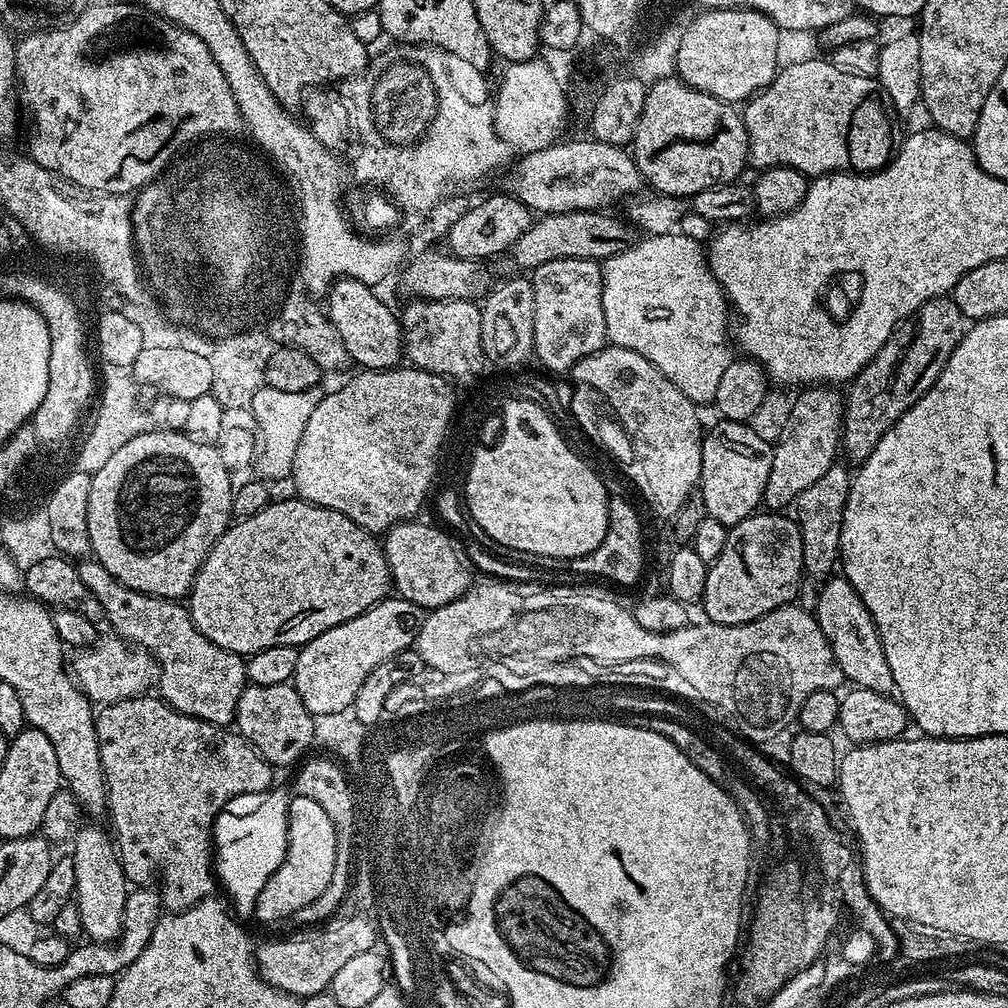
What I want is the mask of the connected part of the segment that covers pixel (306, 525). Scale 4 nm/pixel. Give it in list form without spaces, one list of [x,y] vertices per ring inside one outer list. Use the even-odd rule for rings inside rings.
[[[291,499],[280,500],[277,504],[276,501],[269,502],[258,514],[237,519],[221,534],[216,545],[209,550],[199,572],[196,573],[192,590],[186,597],[186,607],[192,616],[194,626],[198,626],[198,630],[202,630],[202,634],[206,634],[206,638],[210,638],[210,642],[214,642],[214,646],[222,646],[222,650],[230,650],[247,658],[253,652],[261,652],[270,646],[303,646],[314,638],[318,638],[318,634],[326,634],[326,630],[350,622],[350,618],[358,618],[367,608],[373,608],[375,604],[379,604],[389,595],[388,563],[384,557],[381,541],[373,533],[350,522],[350,518],[346,518],[346,514],[338,514],[333,508],[319,508],[316,504],[310,504],[306,500]]]

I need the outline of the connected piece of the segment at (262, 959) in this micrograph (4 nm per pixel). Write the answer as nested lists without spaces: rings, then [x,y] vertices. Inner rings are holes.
[[[332,924],[328,932],[317,927],[293,931],[292,936],[281,940],[268,940],[255,949],[256,967],[260,976],[270,986],[297,998],[313,996],[331,989],[334,974],[346,962],[350,962],[348,950],[352,948],[352,934],[346,934],[346,924]]]

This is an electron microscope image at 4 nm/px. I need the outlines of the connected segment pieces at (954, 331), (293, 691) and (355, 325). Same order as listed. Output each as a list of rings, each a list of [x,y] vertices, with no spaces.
[[[938,296],[926,302],[915,314],[893,330],[886,338],[886,346],[874,354],[874,358],[860,371],[846,388],[844,401],[844,427],[842,429],[842,452],[848,455],[847,463],[859,466],[874,454],[874,446],[934,386],[938,374],[946,366],[950,354],[962,342],[966,321],[962,310],[948,296]]]
[[[249,683],[242,690],[242,698],[238,698],[234,728],[256,747],[256,752],[266,763],[279,766],[295,765],[305,755],[303,752],[313,747],[318,731],[315,723],[312,712],[306,710],[302,698],[298,698],[298,690],[291,683],[278,686]]]
[[[347,278],[336,281],[326,293],[326,313],[334,324],[334,329],[338,330],[338,335],[342,345],[346,346],[349,361],[353,365],[359,366],[364,370],[377,372],[383,368],[395,368],[405,359],[404,355],[404,331],[400,329],[399,315],[388,304],[383,304],[378,297],[375,296],[373,289],[367,284],[358,282],[357,280],[349,280]]]

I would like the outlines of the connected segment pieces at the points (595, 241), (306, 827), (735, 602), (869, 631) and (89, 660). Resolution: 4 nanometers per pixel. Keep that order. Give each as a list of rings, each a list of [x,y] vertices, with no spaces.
[[[581,208],[576,212],[553,212],[541,215],[512,245],[510,257],[512,256],[512,264],[516,267],[513,269],[531,270],[546,262],[554,262],[562,258],[582,258],[597,262],[609,260],[614,254],[626,250],[633,244],[634,228],[627,219],[619,220],[616,216],[608,215],[612,214],[604,210],[587,212]]]
[[[293,795],[289,802],[288,814],[288,845],[286,846],[285,858],[280,866],[274,870],[272,876],[262,887],[258,894],[255,919],[287,921],[288,917],[302,910],[302,906],[310,906],[318,894],[326,890],[326,886],[332,884],[334,878],[334,862],[336,861],[336,831],[334,822],[326,815],[323,803],[313,802],[311,798],[302,798]]]
[[[760,510],[748,516],[742,522],[731,525],[726,538],[726,546],[722,546],[722,554],[708,565],[706,584],[702,605],[709,621],[714,624],[738,626],[746,622],[754,622],[774,610],[791,605],[797,599],[804,563],[802,562],[802,534],[795,519],[788,514],[777,514],[772,510]]]
[[[833,575],[819,585],[814,615],[822,634],[826,634],[826,642],[830,642],[830,650],[845,681],[851,682],[857,688],[875,692],[888,694],[893,691],[894,674],[890,674],[890,662],[886,662],[878,630],[862,598],[858,598],[854,586],[850,586],[850,582],[843,575]]]
[[[115,634],[101,635],[92,644],[81,647],[76,657],[71,657],[70,668],[74,679],[93,705],[117,704],[135,696],[145,695],[157,683],[156,660],[145,648],[120,639]]]

